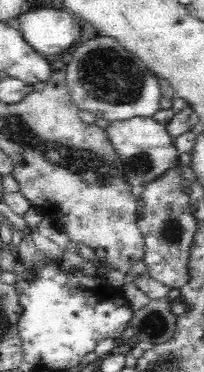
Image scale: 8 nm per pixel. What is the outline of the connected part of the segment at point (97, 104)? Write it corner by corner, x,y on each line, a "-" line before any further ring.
108,36
78,41
71,49
72,60
65,66
68,91
80,110
88,110
96,119
108,121
152,117
161,110
159,79
138,56
127,52
121,43

